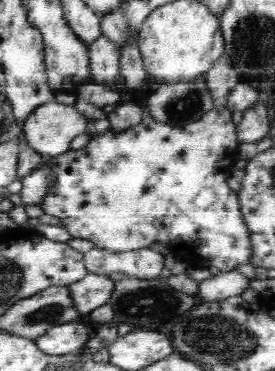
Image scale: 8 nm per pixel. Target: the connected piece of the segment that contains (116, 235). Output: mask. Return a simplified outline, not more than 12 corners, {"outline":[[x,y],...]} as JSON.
{"outline":[[146,115],[50,157],[41,206],[116,252],[252,266],[237,125]]}

